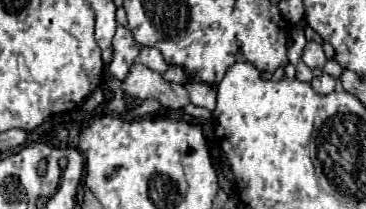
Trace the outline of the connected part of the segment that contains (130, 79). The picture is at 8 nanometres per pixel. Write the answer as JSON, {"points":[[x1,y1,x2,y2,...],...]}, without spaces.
{"points":[[135,62,129,68,129,74,121,80,121,90,133,100,157,98,161,106,169,110,181,110,189,104,189,92,183,84,167,82,163,74,149,70,139,62]]}

